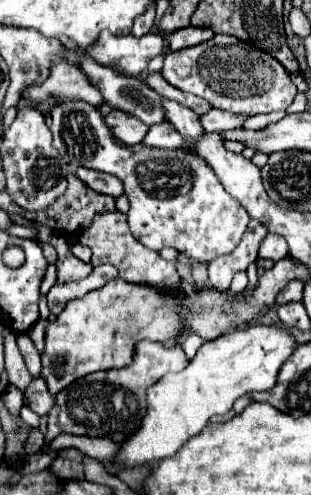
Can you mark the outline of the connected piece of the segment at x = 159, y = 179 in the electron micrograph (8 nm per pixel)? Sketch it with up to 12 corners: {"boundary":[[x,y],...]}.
{"boundary":[[87,102],[47,114],[67,164],[115,174],[131,234],[197,262],[233,252],[247,210],[203,158],[129,148]]}

